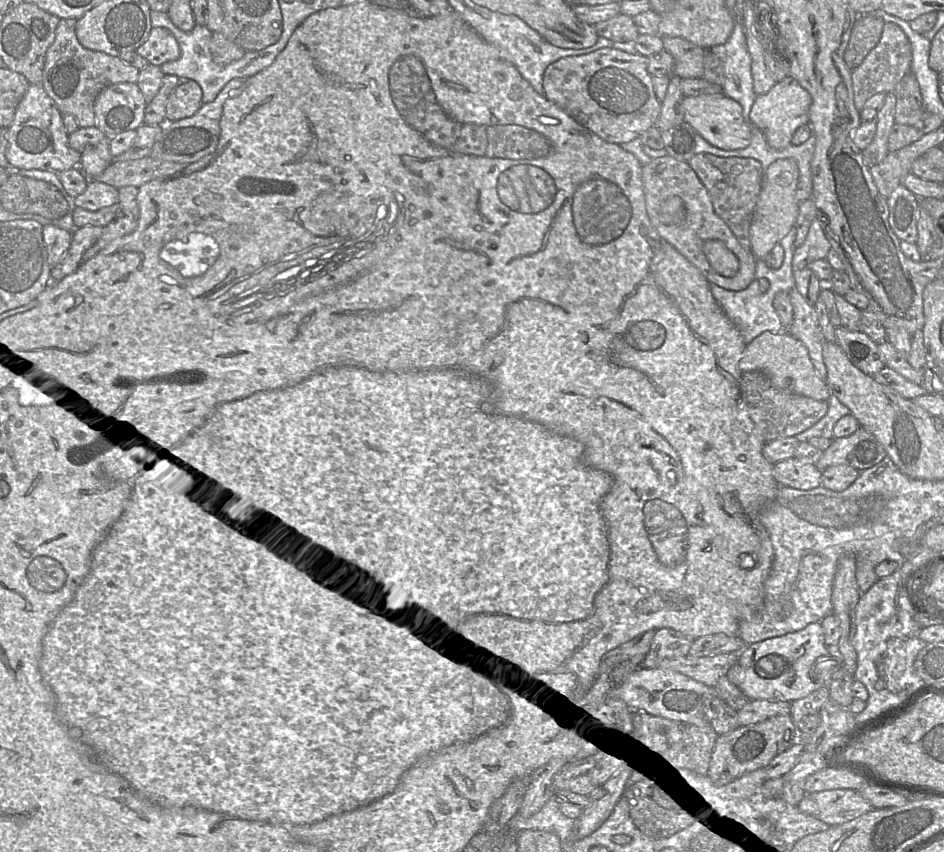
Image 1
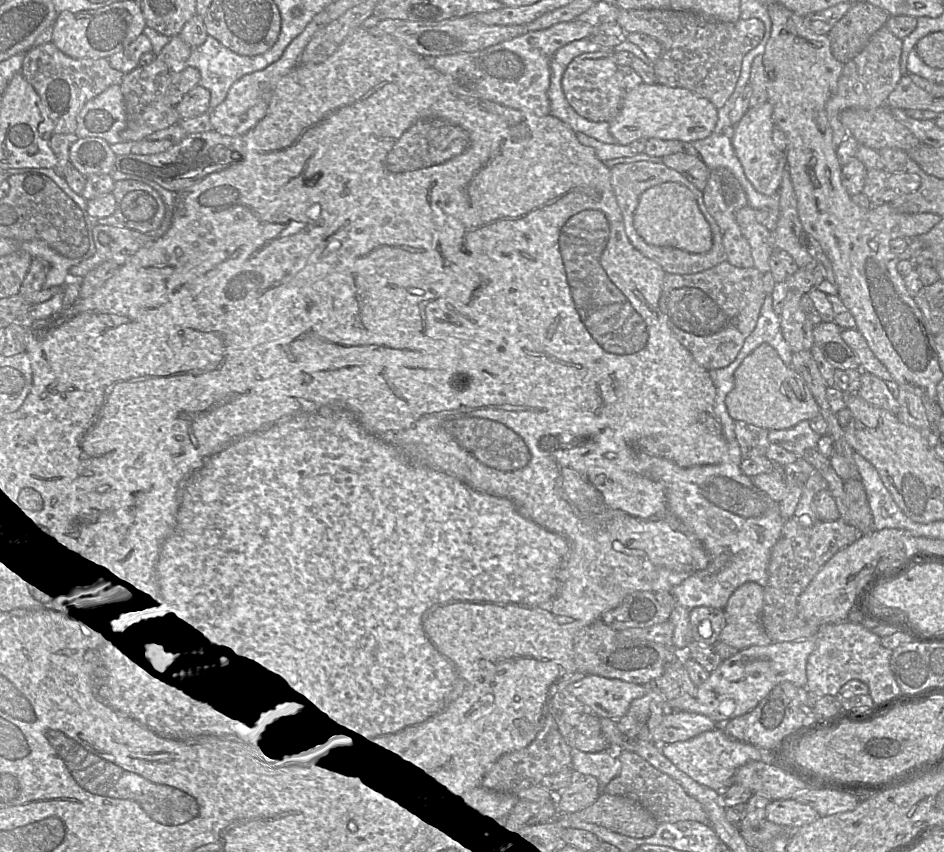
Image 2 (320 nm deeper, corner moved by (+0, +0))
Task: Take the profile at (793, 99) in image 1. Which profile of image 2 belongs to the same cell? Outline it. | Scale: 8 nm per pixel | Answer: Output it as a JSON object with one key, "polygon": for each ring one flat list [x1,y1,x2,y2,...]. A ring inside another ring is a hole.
{"polygon":[[768,101,749,108,738,124,735,125,732,137,732,145,745,176,757,192,766,196,778,193,782,175,787,169,786,153,780,151,773,143,772,133,775,125,772,113,773,107]]}

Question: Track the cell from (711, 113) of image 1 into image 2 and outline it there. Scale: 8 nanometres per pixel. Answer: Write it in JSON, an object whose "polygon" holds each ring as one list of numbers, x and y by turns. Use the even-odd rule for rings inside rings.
{"polygon":[[641,83,626,91,620,110,609,122,616,143,629,145,639,138,694,142,707,138,718,120,718,109,706,98,688,89]]}

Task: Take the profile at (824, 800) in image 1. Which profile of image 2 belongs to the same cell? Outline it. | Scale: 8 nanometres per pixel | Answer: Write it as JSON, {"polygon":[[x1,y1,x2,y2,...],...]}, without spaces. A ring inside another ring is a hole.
{"polygon":[[793,799,773,800,766,807,766,819,788,830,811,824,819,817,812,807]]}

